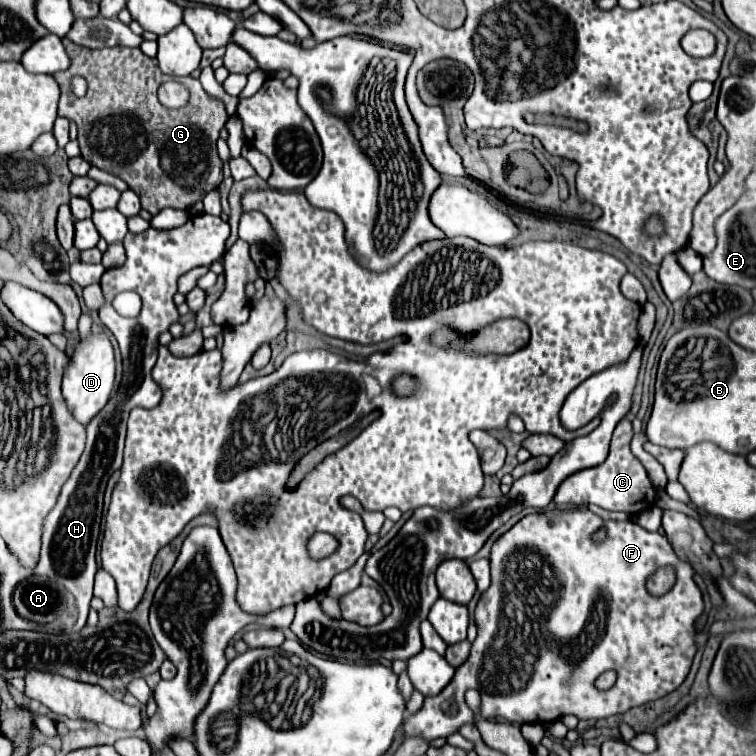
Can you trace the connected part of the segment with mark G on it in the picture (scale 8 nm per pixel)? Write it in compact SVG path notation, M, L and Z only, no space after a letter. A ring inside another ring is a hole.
M62 38L66 52L70 54L72 66L66 72L54 74L56 82L62 88L58 116L64 116L68 120L74 120L78 126L78 142L82 150L82 158L86 158L92 166L102 168L114 176L120 176L126 180L130 190L134 190L142 202L142 208L146 208L150 214L158 214L164 208L178 208L188 210L196 202L200 202L210 190L218 188L222 182L222 160L218 158L216 140L222 130L222 126L228 120L228 114L224 110L224 104L220 100L210 98L202 86L200 80L186 76L186 78L174 78L176 82L182 82L190 86L190 104L178 110L168 110L158 102L158 88L166 80L170 80L162 70L158 68L156 58L148 58L140 48L102 48L102 50L90 50L84 46L78 46L70 42L68 38ZM82 76L88 82L86 96L78 98L72 92L72 78Z

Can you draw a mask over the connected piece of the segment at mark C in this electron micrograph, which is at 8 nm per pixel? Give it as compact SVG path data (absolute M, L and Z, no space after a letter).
M622 418L614 430L612 444L610 444L610 456L594 468L580 470L572 476L568 476L562 486L558 488L554 502L556 504L576 504L576 506L588 506L596 504L606 510L618 510L626 514L640 514L646 510L646 506L654 506L656 490L646 474L646 468L640 464L640 460L630 450L630 440L634 436L632 422L628 418Z

